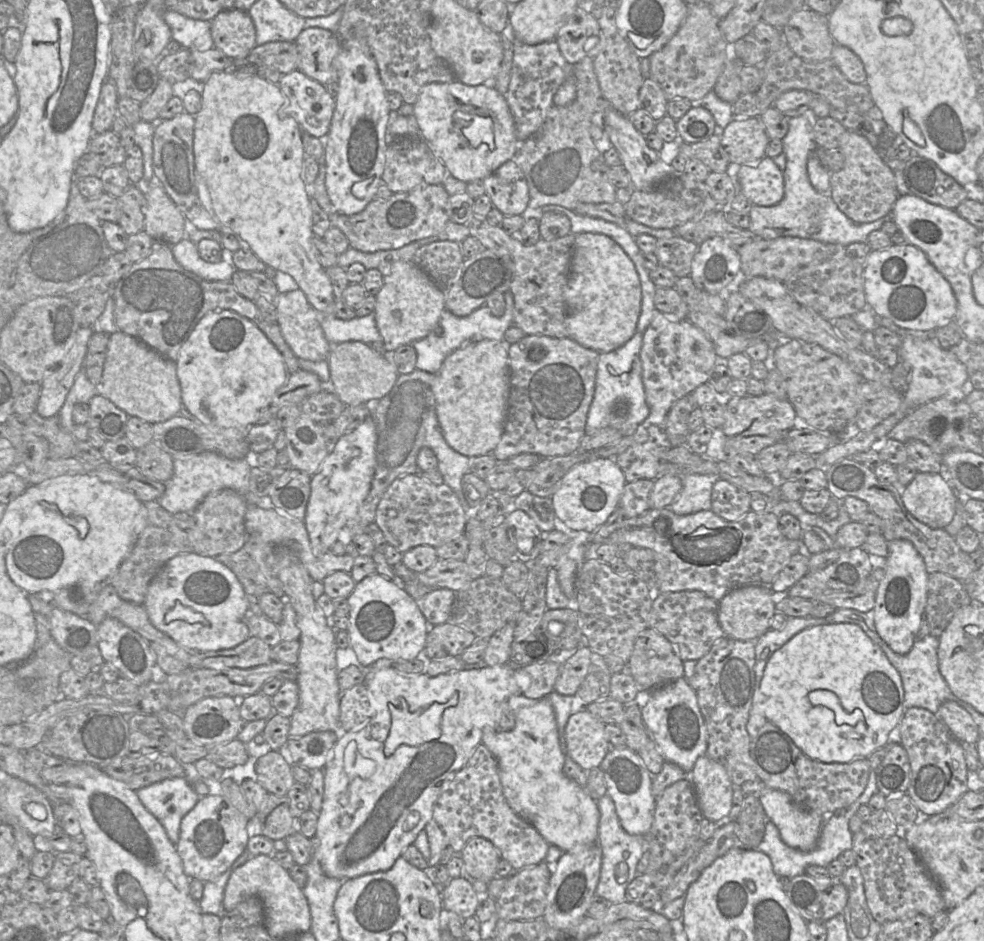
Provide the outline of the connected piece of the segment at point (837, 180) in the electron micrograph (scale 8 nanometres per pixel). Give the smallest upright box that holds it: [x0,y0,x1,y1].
[830,130,900,223]

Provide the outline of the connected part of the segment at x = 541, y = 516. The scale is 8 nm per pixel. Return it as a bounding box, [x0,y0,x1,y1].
[508,490,556,532]

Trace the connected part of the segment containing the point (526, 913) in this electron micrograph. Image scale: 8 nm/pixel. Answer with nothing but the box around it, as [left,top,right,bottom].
[495,861,550,921]

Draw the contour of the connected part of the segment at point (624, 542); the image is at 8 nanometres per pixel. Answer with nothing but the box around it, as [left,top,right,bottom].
[609,509,805,602]

